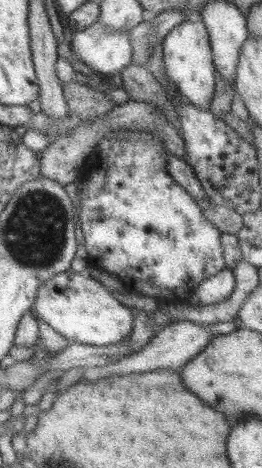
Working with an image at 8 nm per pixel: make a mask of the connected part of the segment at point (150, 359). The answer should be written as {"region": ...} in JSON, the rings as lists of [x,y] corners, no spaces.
{"region":[[[176,321],[166,325],[159,330],[158,334],[142,348],[141,351],[133,353],[127,358],[102,367],[88,367],[80,380],[96,381],[96,379],[110,378],[110,375],[124,375],[132,372],[146,372],[158,368],[180,371],[190,360],[193,360],[201,351],[204,351],[206,344],[214,338],[214,334],[206,325],[190,321]]]}

